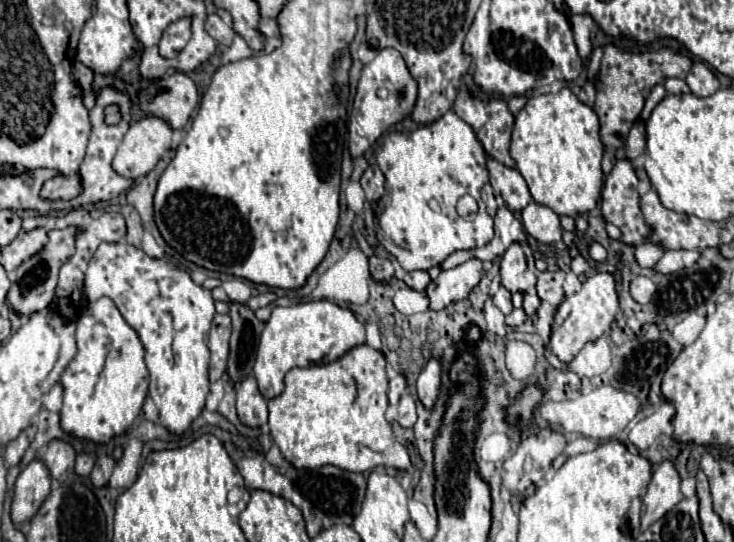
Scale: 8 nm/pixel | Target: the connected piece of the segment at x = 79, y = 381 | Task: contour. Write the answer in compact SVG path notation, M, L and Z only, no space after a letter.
M100 297L90 303L76 325L76 357L70 361L66 371L62 373L60 385L64 389L64 405L60 409L60 427L64 433L92 441L92 443L108 443L112 437L122 435L134 423L134 419L142 411L142 403L148 395L148 369L144 363L144 345L138 333L124 321L118 307L112 299Z

